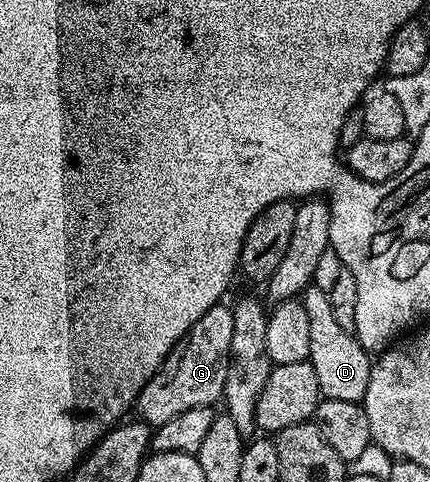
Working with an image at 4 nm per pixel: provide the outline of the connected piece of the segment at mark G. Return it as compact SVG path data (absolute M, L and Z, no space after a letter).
M226 303L213 305L190 328L176 356L174 366L170 370L159 372L138 392L136 413L141 420L151 427L168 423L180 411L188 411L190 407L201 405L213 406L214 400L222 397L222 392L228 379L228 363L230 362L230 348L232 347L232 319L231 306Z

